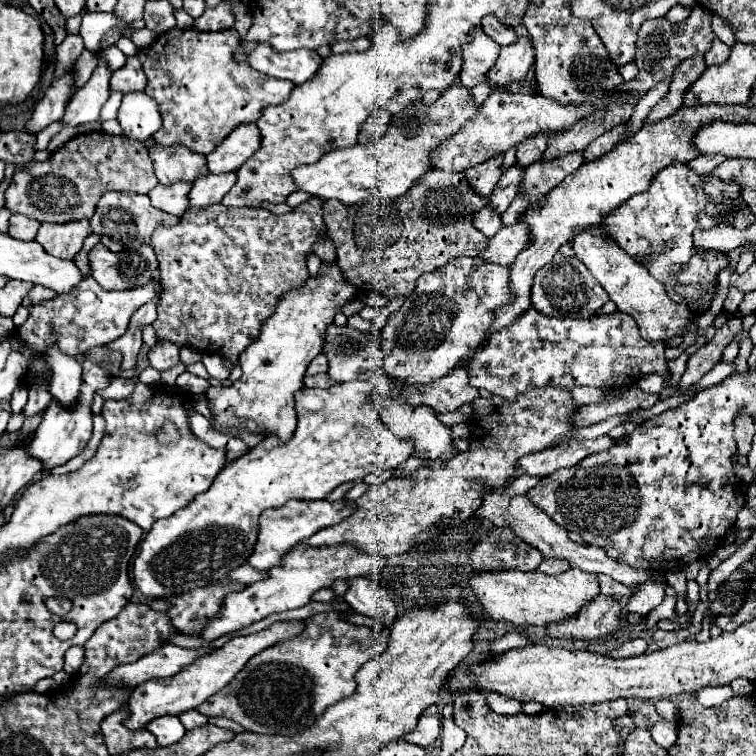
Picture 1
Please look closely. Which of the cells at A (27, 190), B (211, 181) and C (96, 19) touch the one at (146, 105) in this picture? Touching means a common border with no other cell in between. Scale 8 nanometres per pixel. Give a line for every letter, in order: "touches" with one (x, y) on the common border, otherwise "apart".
A: touches (132, 138)
B: apart
C: apart

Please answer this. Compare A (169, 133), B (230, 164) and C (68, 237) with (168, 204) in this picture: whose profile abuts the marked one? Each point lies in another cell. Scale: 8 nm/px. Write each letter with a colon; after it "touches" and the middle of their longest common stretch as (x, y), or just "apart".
A: apart
B: apart
C: apart

